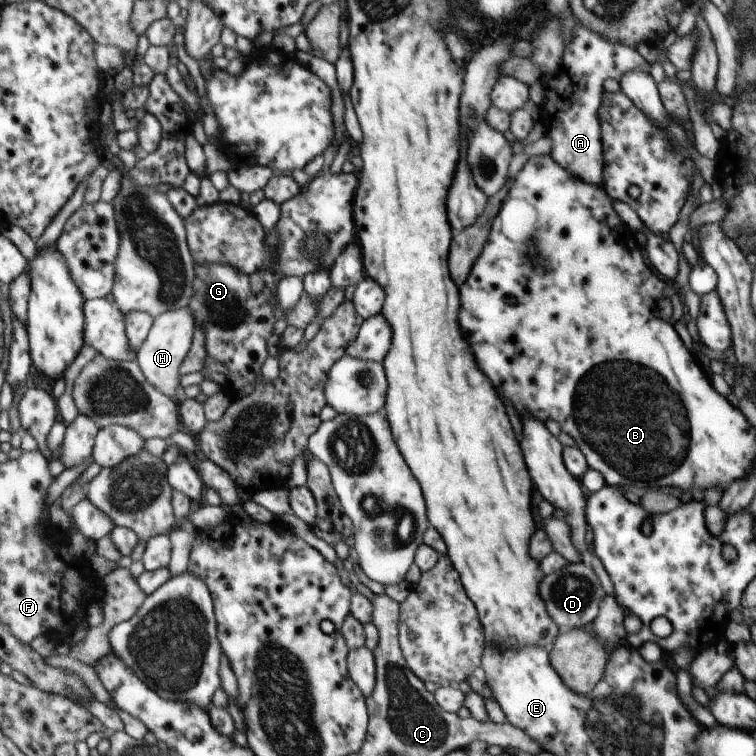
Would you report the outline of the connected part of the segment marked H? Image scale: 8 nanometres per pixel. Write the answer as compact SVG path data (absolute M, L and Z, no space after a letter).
M189 306L173 309L155 320L149 338L138 353L138 363L148 381L169 398L181 399L180 380L183 376L183 365L195 345L197 331L195 313L191 312Z

